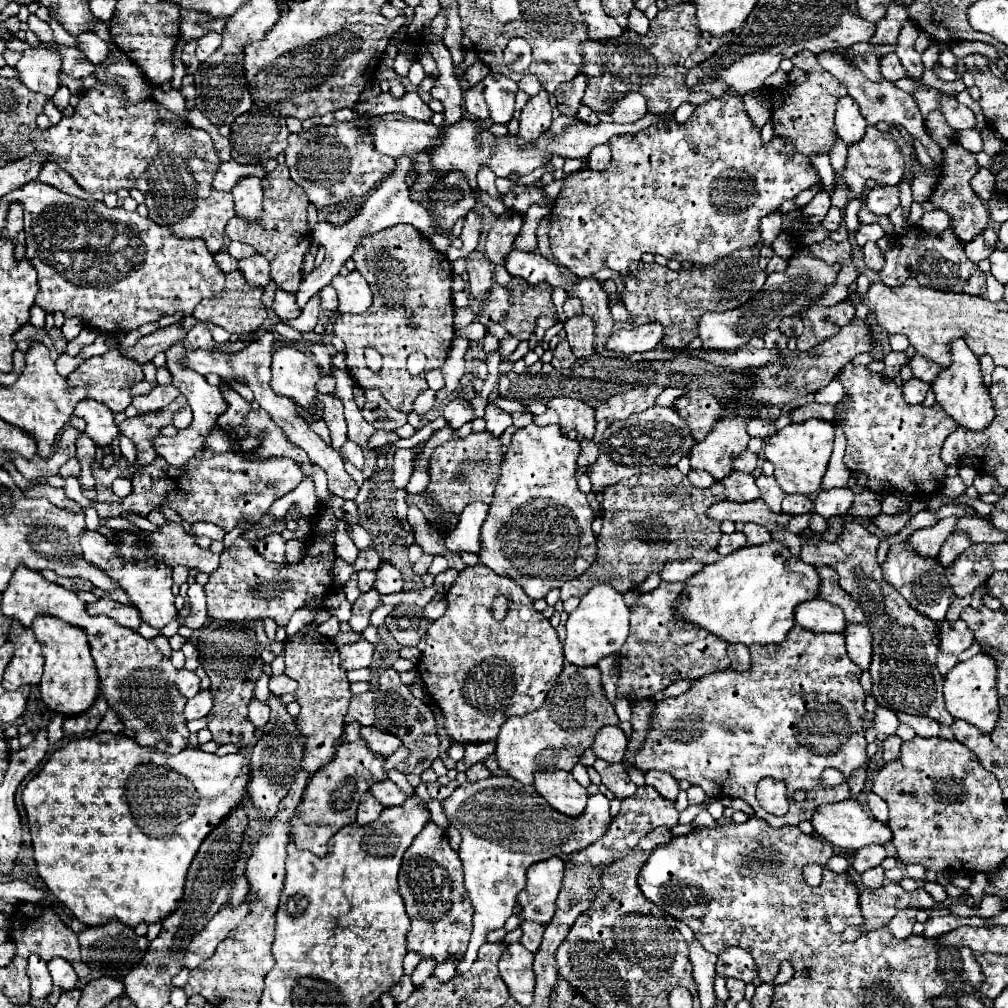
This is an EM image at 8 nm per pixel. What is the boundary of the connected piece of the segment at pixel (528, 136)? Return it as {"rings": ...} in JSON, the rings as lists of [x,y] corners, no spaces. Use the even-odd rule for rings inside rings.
{"rings":[[[542,88],[522,108],[518,132],[520,142],[534,142],[544,130],[550,128],[550,122],[552,122],[552,106],[548,102],[548,92]]]}

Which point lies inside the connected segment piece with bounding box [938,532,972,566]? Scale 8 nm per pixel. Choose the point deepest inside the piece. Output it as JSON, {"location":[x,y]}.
{"location":[958,542]}

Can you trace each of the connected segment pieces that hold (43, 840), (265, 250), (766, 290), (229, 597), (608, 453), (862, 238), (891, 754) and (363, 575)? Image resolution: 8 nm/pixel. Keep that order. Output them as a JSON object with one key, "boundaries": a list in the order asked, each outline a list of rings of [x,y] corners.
{"boundaries":[[[[114,732],[74,738],[74,740],[66,742],[60,750],[56,750],[46,760],[42,770],[36,776],[32,776],[22,790],[22,804],[24,804],[26,816],[28,816],[28,826],[30,826],[30,834],[32,834],[36,870],[44,878],[44,882],[46,882],[48,890],[54,894],[54,898],[58,902],[62,902],[86,926],[100,926],[112,918],[118,918],[126,926],[136,926],[138,922],[146,922],[146,924],[158,922],[178,906],[178,902],[182,898],[182,890],[184,890],[186,870],[188,870],[198,846],[210,834],[214,824],[218,824],[234,806],[238,806],[244,800],[244,790],[246,790],[248,778],[250,778],[250,768],[248,768],[248,760],[242,754],[216,756],[216,754],[202,752],[200,748],[184,748],[178,754],[168,754],[168,752],[160,752],[156,748],[140,746],[126,734],[114,734]]],[[[278,164],[274,172],[268,174],[268,180],[264,182],[264,212],[258,222],[242,222],[238,216],[234,216],[228,226],[226,234],[230,240],[240,240],[250,246],[254,246],[260,254],[264,254],[270,260],[272,266],[272,280],[278,284],[280,290],[296,292],[302,280],[302,262],[304,254],[310,246],[310,228],[306,224],[306,208],[310,200],[306,202],[306,192],[290,178],[286,164]]],[[[800,254],[788,260],[788,268],[780,274],[770,274],[764,288],[746,302],[742,308],[730,312],[704,312],[698,320],[698,336],[702,338],[702,350],[738,350],[754,336],[764,336],[768,330],[776,330],[784,316],[800,314],[804,306],[810,306],[810,294],[822,290],[824,284],[832,284],[836,278],[836,266],[830,266],[814,256]]],[[[320,504],[316,516],[312,518],[312,534],[306,542],[306,556],[300,562],[288,566],[268,562],[254,550],[248,540],[236,538],[232,548],[222,552],[218,570],[210,574],[210,580],[204,586],[208,616],[230,622],[272,618],[278,626],[286,626],[298,608],[304,608],[316,598],[326,598],[328,594],[332,594],[336,522],[338,518],[334,516],[332,506]]],[[[652,406],[638,416],[630,416],[628,420],[614,422],[604,432],[596,462],[588,466],[592,492],[602,494],[606,486],[616,484],[622,478],[628,478],[640,472],[654,472],[654,470],[660,470],[662,466],[676,466],[682,456],[690,454],[694,444],[696,440],[692,438],[690,426],[682,422],[682,416],[678,416],[674,408]]],[[[874,222],[874,224],[862,224],[858,230],[856,230],[856,244],[858,246],[864,246],[868,240],[880,240],[884,236],[884,230]]],[[[890,736],[886,742],[882,742],[882,752],[884,752],[884,762],[892,762],[892,760],[898,760],[898,752],[900,752],[900,746],[902,746],[902,740],[900,736]]],[[[360,570],[358,572],[358,588],[360,588],[360,592],[366,592],[366,590],[370,590],[372,588],[372,584],[374,584],[374,572],[368,572],[368,570]]]]}

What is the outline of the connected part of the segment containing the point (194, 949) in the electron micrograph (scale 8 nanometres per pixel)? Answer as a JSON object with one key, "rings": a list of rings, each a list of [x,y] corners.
{"rings":[[[250,894],[240,902],[240,906],[232,908],[226,906],[222,908],[218,914],[214,914],[214,918],[202,928],[202,932],[198,932],[198,936],[192,938],[190,946],[186,948],[186,956],[184,956],[184,966],[186,968],[196,968],[200,966],[204,960],[208,960],[216,946],[224,940],[224,936],[230,934],[230,930],[234,930],[248,914],[250,914]]]}

